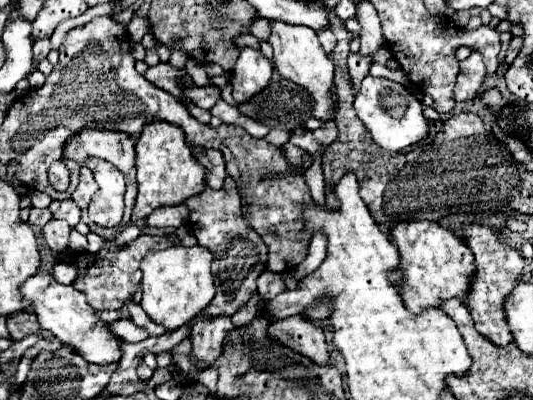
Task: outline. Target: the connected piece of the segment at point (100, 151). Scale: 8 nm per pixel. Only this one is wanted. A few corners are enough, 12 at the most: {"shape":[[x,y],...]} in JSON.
{"shape":[[85,129],[63,155],[85,165],[101,157],[123,175],[135,171],[135,139]]}

